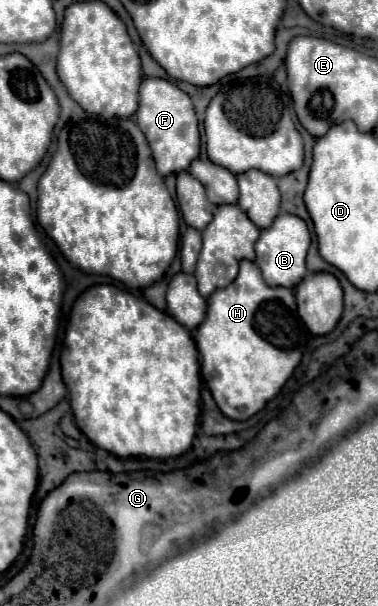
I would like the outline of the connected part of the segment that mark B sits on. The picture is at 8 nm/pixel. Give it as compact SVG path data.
M280 213L272 227L260 231L260 239L256 241L256 265L260 267L266 283L270 287L288 287L294 289L306 275L306 253L310 247L310 231L298 215Z

